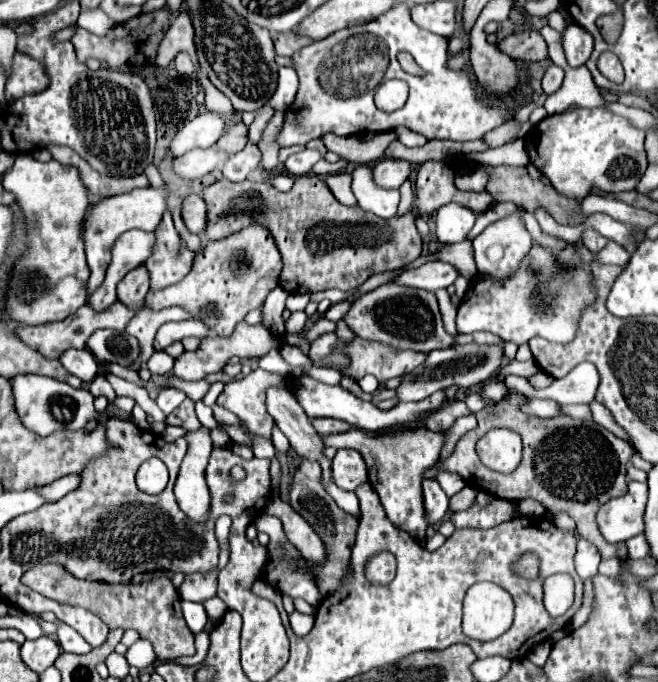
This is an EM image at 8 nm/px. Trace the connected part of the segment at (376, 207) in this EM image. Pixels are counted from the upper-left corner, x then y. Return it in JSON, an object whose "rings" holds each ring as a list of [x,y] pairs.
{"rings":[[[356,165],[352,169],[352,193],[358,199],[358,207],[370,211],[382,219],[390,219],[398,211],[398,189],[376,187],[370,165]]]}

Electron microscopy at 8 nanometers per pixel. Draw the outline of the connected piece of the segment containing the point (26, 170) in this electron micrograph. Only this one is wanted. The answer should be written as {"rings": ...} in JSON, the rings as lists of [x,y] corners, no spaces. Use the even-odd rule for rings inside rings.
{"rings":[[[18,155],[12,169],[2,177],[2,187],[16,197],[20,209],[28,209],[34,215],[34,229],[26,235],[26,251],[14,261],[14,271],[6,287],[6,319],[18,321],[20,325],[42,325],[62,321],[86,303],[86,281],[90,269],[84,255],[84,241],[80,237],[80,223],[88,209],[88,189],[82,185],[80,175],[74,167],[62,167],[58,161],[40,163],[32,155]]]}

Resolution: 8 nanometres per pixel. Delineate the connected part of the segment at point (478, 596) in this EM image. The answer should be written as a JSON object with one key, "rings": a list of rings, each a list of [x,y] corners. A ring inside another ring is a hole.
{"rings":[[[476,583],[464,597],[462,631],[472,639],[500,637],[514,619],[514,601],[496,583]]]}

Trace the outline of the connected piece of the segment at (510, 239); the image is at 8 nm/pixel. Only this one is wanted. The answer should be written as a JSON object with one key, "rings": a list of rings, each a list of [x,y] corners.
{"rings":[[[518,207],[516,213],[492,223],[490,227],[486,227],[472,243],[474,243],[474,257],[476,257],[476,265],[478,265],[478,271],[484,273],[484,275],[490,275],[490,277],[506,277],[510,275],[520,259],[530,251],[532,247],[532,239],[530,239],[530,233],[526,231],[524,227],[524,221],[522,221],[522,213],[526,213],[524,207]]]}

